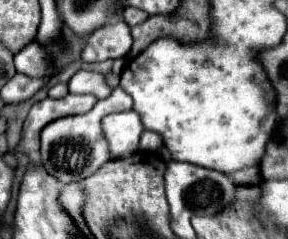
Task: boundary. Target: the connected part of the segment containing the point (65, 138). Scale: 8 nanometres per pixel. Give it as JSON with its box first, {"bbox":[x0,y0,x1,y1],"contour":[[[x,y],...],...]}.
{"bbox":[40,85,133,185],"contour":[[[118,85],[106,99],[98,101],[88,113],[60,117],[54,123],[48,123],[40,133],[40,143],[42,143],[42,147],[40,147],[42,161],[40,163],[44,165],[44,169],[64,185],[72,183],[72,181],[82,181],[82,179],[94,175],[106,161],[112,159],[108,143],[100,131],[102,117],[106,117],[110,113],[133,109],[133,104],[132,97]]]}

